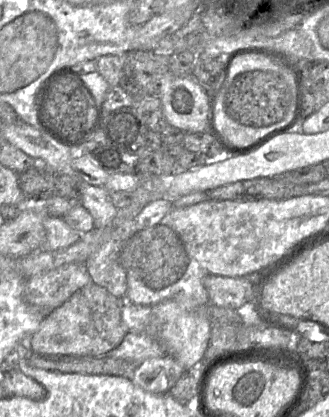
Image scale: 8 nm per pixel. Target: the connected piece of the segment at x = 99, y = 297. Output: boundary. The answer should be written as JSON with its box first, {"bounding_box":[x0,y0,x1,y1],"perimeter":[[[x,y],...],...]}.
{"bounding_box":[28,282,128,357],"perimeter":[[[90,282],[45,316],[38,330],[28,338],[31,354],[75,357],[94,357],[107,354],[121,343],[128,332],[128,328],[121,318],[121,305],[122,299],[115,297],[105,288]]]}

